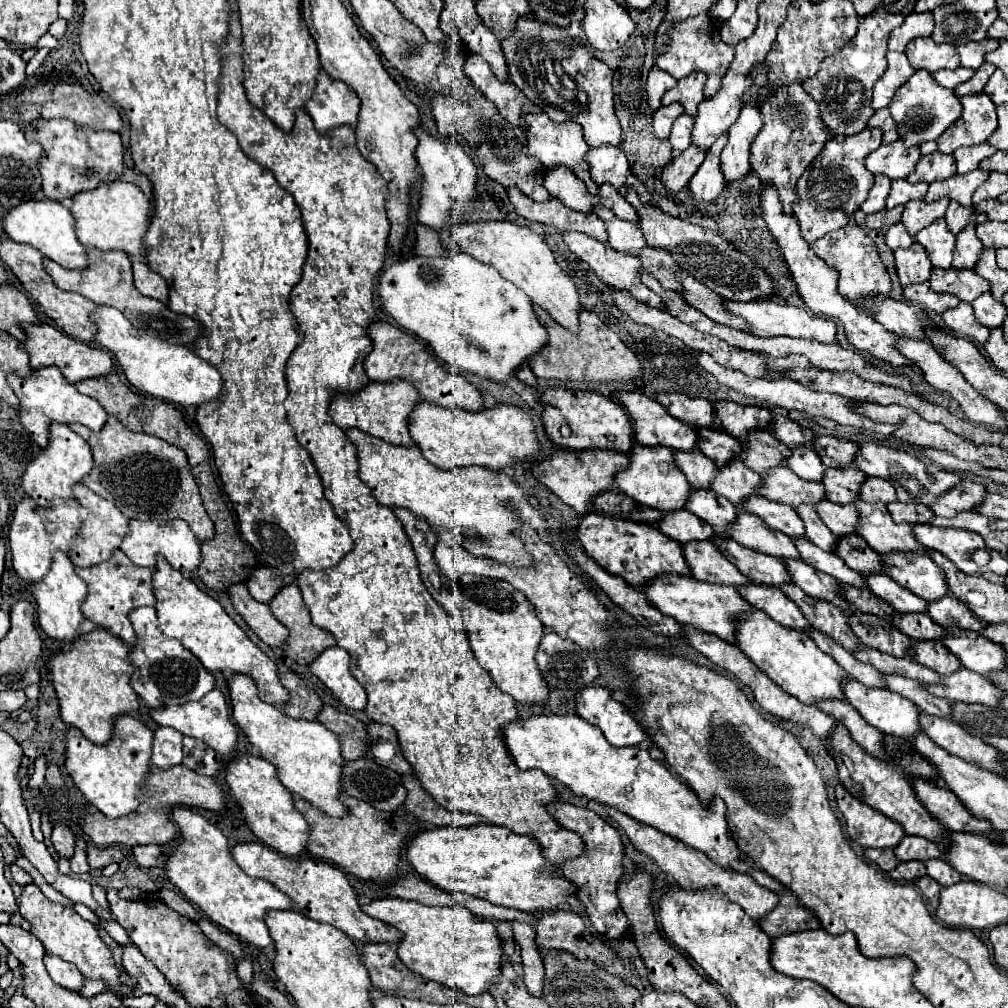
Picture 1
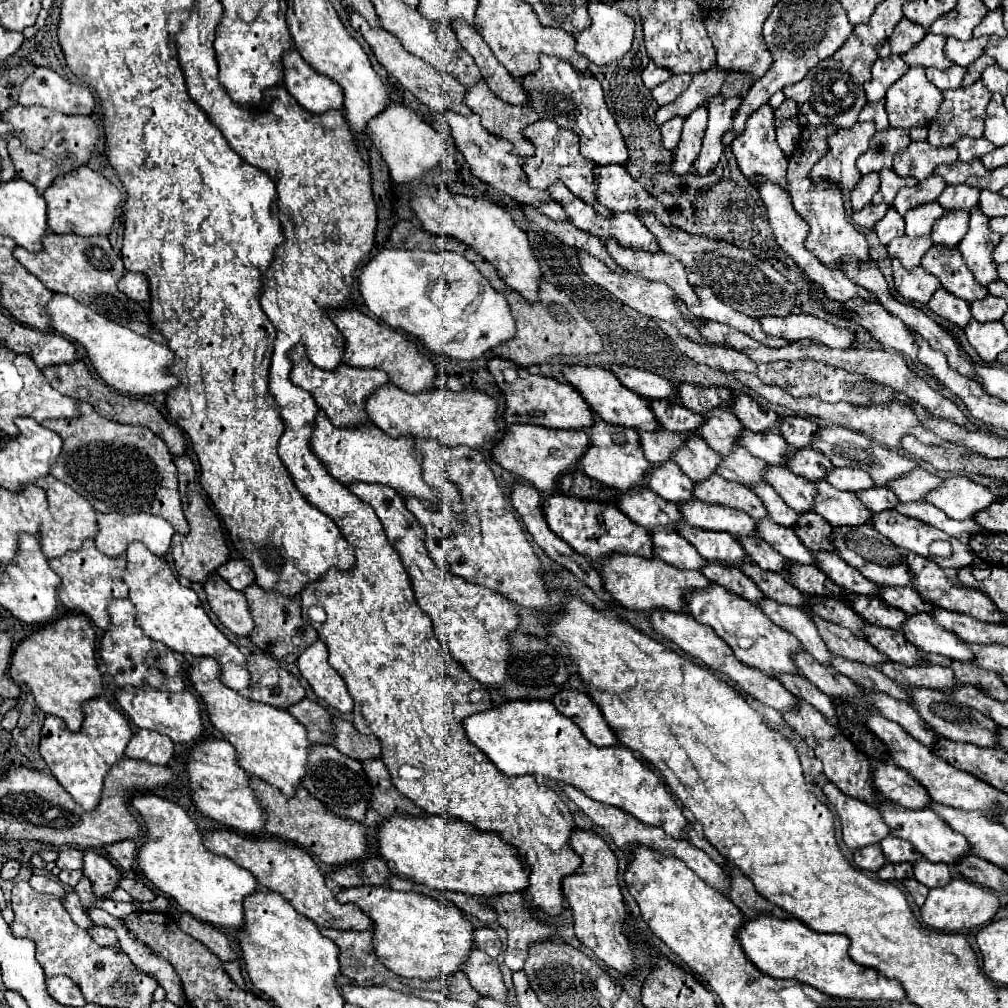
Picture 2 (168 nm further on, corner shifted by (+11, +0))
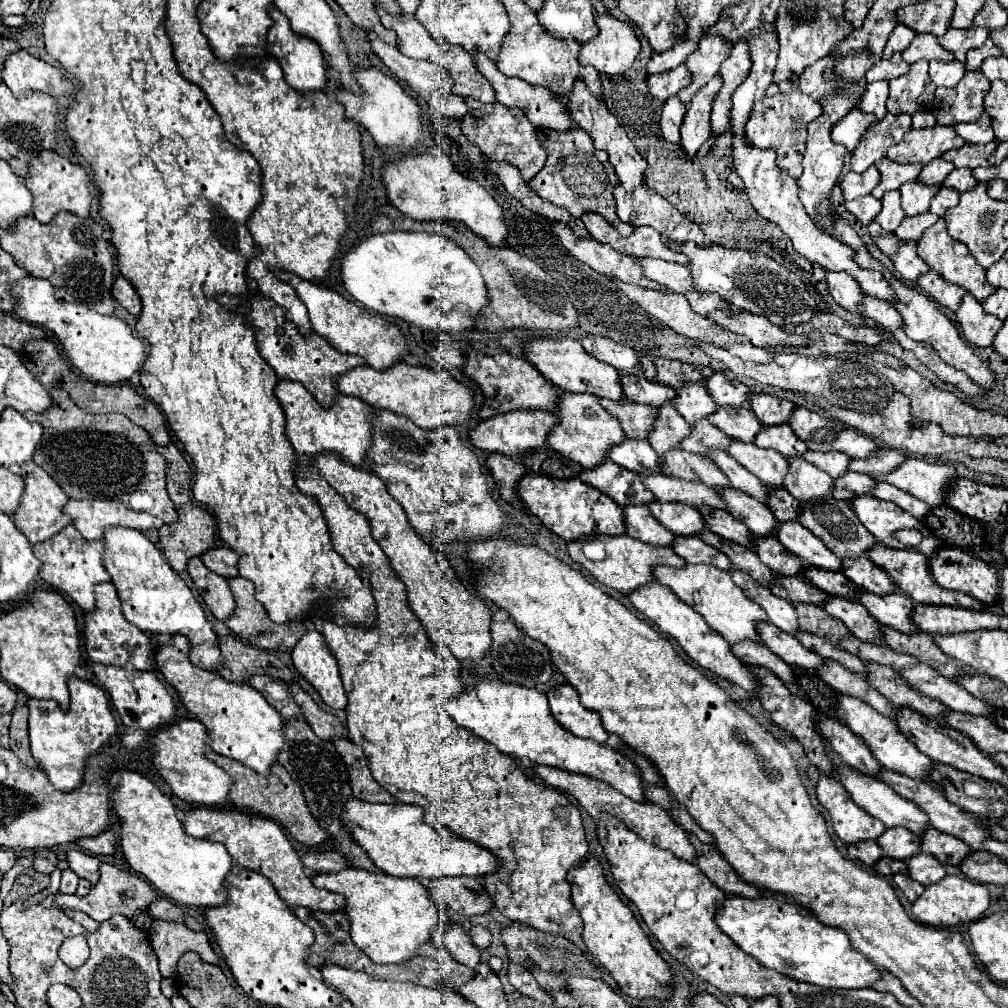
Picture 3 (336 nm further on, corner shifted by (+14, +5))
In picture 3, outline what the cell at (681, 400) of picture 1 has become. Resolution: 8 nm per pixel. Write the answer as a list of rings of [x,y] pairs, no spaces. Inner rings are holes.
[[[587,336],[581,340],[585,352],[589,352],[591,356],[595,356],[597,360],[611,364],[613,368],[617,368],[619,374],[631,374],[635,370],[635,366],[639,364],[639,354],[633,352],[633,348],[625,346],[625,344],[617,344],[609,338],[603,336]]]

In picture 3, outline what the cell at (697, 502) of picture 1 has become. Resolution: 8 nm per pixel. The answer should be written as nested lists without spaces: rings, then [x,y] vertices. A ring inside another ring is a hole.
[[[625,438],[621,444],[615,444],[609,450],[609,458],[637,474],[651,474],[661,472],[659,468],[659,454],[653,452],[653,448],[647,444],[647,440],[633,440]]]

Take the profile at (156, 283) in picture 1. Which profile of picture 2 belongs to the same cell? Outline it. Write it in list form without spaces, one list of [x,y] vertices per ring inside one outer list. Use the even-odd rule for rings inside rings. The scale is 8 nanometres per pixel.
[[[126,271],[124,277],[118,281],[118,289],[132,297],[134,301],[140,301],[140,305],[148,311],[150,309],[150,285],[148,277],[142,273],[130,273]]]

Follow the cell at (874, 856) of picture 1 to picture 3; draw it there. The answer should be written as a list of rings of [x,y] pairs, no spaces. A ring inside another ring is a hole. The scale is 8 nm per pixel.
[[[861,840],[851,846],[851,856],[861,860],[865,866],[873,866],[881,858],[881,848],[873,840]]]

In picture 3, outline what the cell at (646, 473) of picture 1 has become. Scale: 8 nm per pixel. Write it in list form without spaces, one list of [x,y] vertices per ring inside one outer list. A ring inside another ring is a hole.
[[[561,392],[557,404],[559,406],[557,406],[555,414],[559,418],[559,424],[551,428],[547,444],[555,452],[581,464],[583,468],[595,468],[603,458],[607,458],[607,450],[625,438],[625,434],[619,426],[619,420],[601,408],[597,396],[593,396],[589,392],[581,392],[581,394]]]

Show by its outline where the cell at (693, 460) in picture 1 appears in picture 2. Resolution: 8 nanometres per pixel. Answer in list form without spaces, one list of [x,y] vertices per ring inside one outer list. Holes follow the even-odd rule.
[[[660,429],[656,433],[640,433],[642,451],[648,457],[652,465],[664,465],[672,461],[672,453],[684,445],[684,439],[680,433],[672,433],[666,429]]]

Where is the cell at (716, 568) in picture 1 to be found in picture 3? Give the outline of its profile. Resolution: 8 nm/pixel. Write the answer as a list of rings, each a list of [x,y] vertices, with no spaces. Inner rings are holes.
[[[645,504],[623,506],[623,516],[627,526],[625,532],[631,538],[637,538],[641,542],[655,544],[655,546],[671,546],[675,536],[653,518],[653,514],[649,512],[649,508],[645,508]]]

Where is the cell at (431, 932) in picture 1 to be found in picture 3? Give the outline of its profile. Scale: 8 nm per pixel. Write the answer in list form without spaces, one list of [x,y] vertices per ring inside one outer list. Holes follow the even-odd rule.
[[[345,868],[341,872],[319,872],[311,876],[317,888],[345,896],[345,914],[349,916],[351,940],[377,964],[405,962],[417,954],[417,948],[431,940],[431,930],[443,914],[431,902],[427,890],[415,878],[393,878],[381,872]]]

